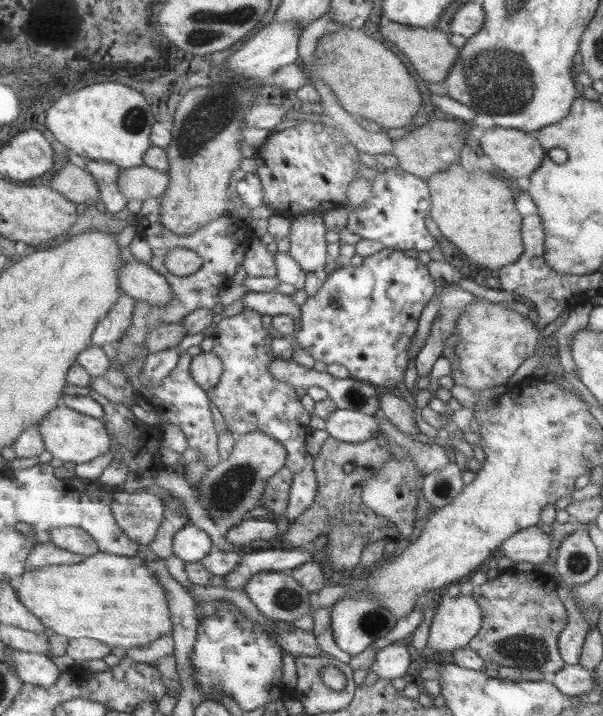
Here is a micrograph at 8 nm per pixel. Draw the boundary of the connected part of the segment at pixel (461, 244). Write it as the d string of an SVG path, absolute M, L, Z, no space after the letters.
M454 164L432 174L427 181L431 203L429 216L441 234L453 246L457 246L469 261L479 266L482 272L497 270L516 261L522 254L522 216L517 214L513 193L501 177L494 177L494 173L476 175Z

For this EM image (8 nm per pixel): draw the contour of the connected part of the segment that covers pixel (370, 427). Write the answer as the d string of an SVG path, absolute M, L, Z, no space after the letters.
M338 408L326 418L325 422L325 430L331 437L353 444L375 438L381 432L377 415L359 410Z

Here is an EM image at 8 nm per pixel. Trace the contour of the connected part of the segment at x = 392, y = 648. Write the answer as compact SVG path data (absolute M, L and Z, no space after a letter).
M398 640L377 652L377 660L373 663L371 670L379 678L392 680L404 677L412 662L410 647L403 640Z

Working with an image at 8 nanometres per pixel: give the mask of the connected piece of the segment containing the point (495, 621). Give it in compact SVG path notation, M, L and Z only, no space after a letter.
M535 567L532 571L518 571L514 568L510 568L508 570L502 570L499 572L497 577L492 580L486 580L483 584L479 584L476 586L472 586L472 598L477 603L477 606L480 606L480 612L482 614L482 621L479 632L477 632L476 636L472 638L471 641L468 642L467 646L474 650L485 662L495 662L498 666L508 666L508 667L523 667L527 670L538 670L539 672L553 672L556 673L563 665L564 662L560 657L558 651L558 636L559 633L563 630L565 623L567 622L567 614L565 613L565 608L563 604L559 601L556 593L556 582L554 579L542 573Z

